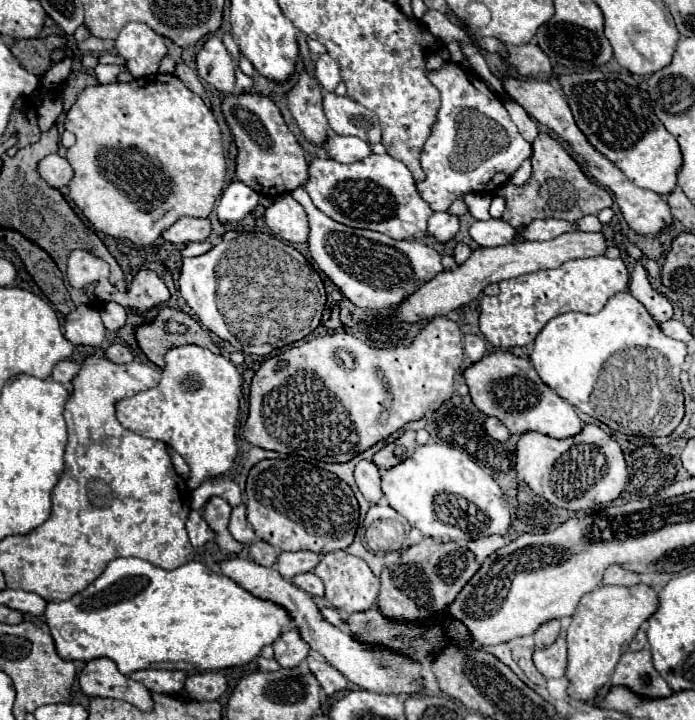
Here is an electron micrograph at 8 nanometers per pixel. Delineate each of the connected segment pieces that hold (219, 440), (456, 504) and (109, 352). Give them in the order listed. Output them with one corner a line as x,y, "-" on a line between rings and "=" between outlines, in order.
198,345
174,347
164,361
160,383
118,401
116,417
122,427
142,437
160,439
180,453
190,465
188,485
196,489
202,481
226,473
234,463
242,377
230,359
=
418,445
412,457
382,473
382,493
390,507
428,537
470,541
492,533
504,535
510,527
508,503
498,483
468,453
450,445
=
112,343
108,349
106,349
106,357
114,363
130,363
134,361
130,349
126,345
120,345
120,343

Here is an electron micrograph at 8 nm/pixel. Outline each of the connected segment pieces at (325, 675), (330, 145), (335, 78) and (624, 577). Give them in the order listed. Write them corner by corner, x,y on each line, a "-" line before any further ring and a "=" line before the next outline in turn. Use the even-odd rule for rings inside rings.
310,655
310,657
308,657
308,667
310,667
310,671
314,673
314,677
320,681
320,685
322,685
322,689
324,689
326,695
332,695
334,691
346,689
348,681
346,681
344,675
340,675
340,671
336,671
332,665
320,663
320,661
316,661
316,659
=
332,135
326,139
324,147
326,147
328,155
340,163
354,163
354,161
360,161
372,153
370,145
366,141
356,139
352,135
348,135
348,137
=
328,53
320,55
320,59
316,61
316,79
320,81
324,91
334,91
336,85
342,81
340,67
=
612,565
604,571
604,585
636,585
640,583
640,577
634,571
624,571
620,565

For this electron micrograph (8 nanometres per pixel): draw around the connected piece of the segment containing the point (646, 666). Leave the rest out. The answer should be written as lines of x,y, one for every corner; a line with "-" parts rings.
648,649
636,653
624,653
612,675
612,685
626,685
642,697
668,697
672,689
660,677
652,665
652,653

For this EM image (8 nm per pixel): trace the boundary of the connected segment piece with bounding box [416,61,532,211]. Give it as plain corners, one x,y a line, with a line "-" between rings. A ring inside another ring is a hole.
444,61
440,69
426,71
430,83
440,91
442,95
442,107
438,111
438,121
432,127
432,135
428,137
424,149
422,149
422,169
426,173
426,179
416,185
418,193
424,201
430,203
434,211
446,211
452,201
456,201
464,193
488,193
494,195
494,191
506,183
512,173
528,159
532,157
532,145
518,133
516,125
512,123
508,111
504,109
502,101
472,73
462,69
456,63

